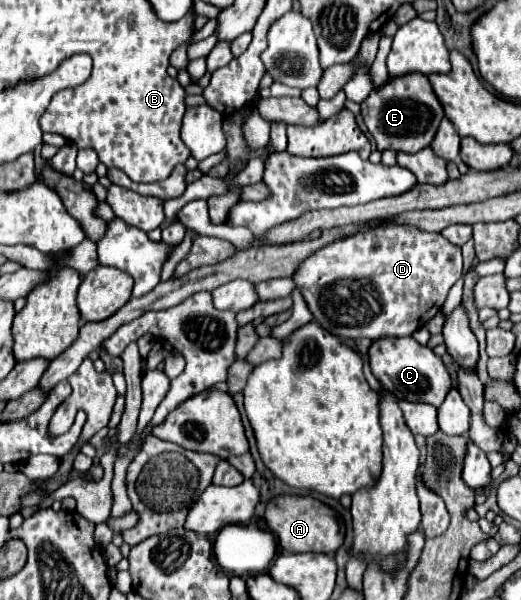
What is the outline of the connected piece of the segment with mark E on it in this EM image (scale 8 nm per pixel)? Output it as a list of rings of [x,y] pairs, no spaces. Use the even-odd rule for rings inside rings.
[[[408,73],[400,75],[398,79],[388,77],[388,81],[376,87],[362,105],[362,119],[376,141],[376,149],[382,151],[404,151],[416,153],[428,147],[438,131],[438,125],[444,117],[442,105],[436,101],[436,95],[430,87],[430,81],[422,73]]]

